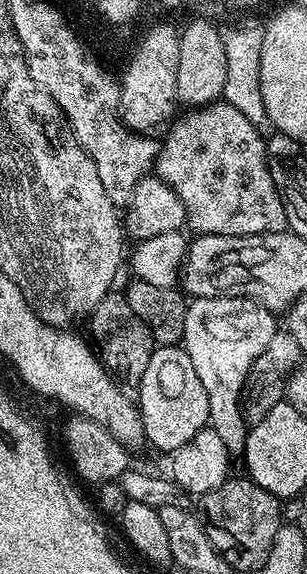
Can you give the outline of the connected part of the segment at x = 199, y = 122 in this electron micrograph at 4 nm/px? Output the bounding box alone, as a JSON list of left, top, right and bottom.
[156,100,287,238]

